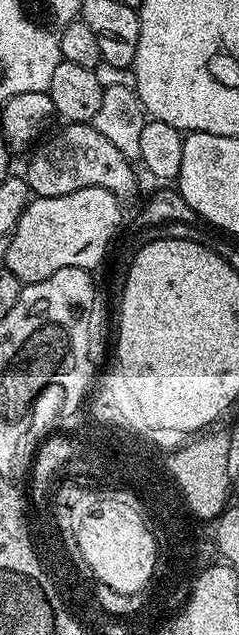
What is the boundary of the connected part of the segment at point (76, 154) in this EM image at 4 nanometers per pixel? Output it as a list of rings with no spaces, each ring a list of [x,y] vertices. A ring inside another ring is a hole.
[[[73,122],[63,128],[65,130],[58,131],[49,142],[41,141],[31,151],[32,159],[26,173],[29,191],[38,198],[57,198],[82,188],[106,188],[117,198],[127,200],[136,190],[133,163],[124,158],[122,152],[118,152],[118,148],[114,148],[114,144],[110,144],[110,140],[106,140],[95,126]]]

